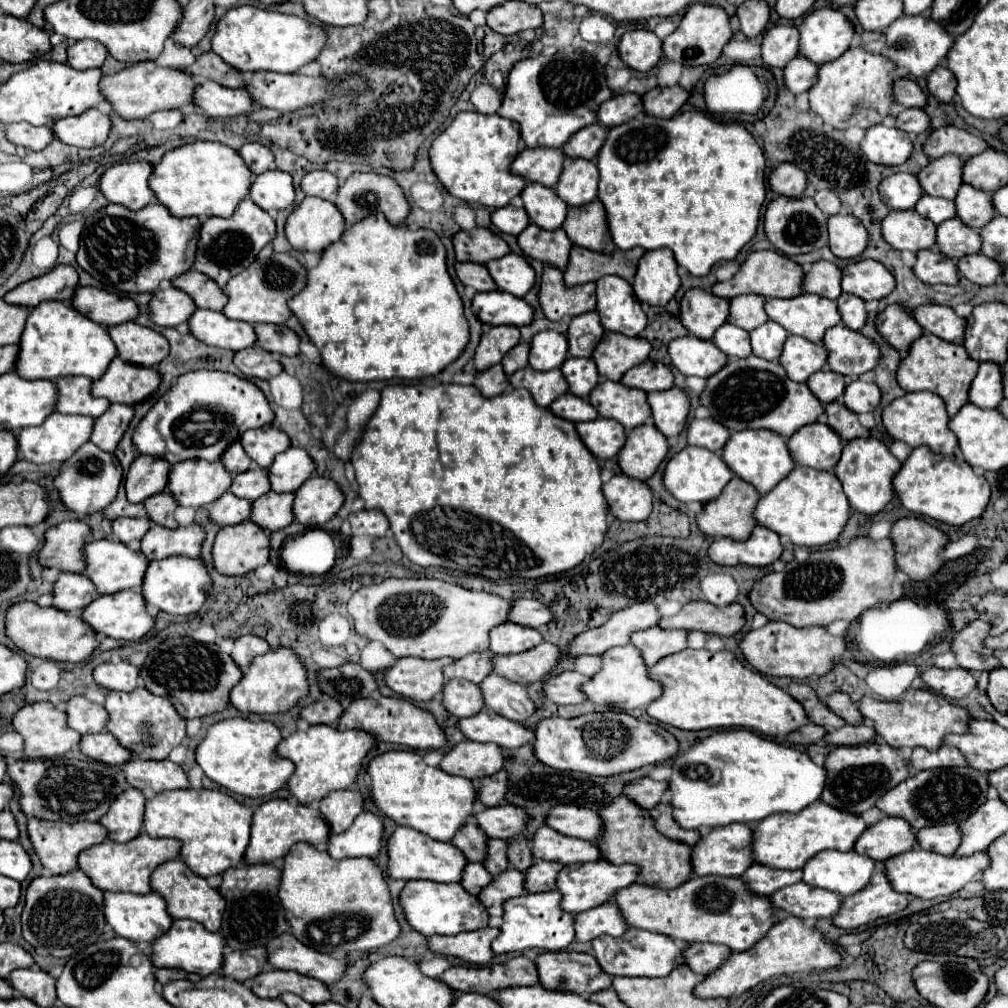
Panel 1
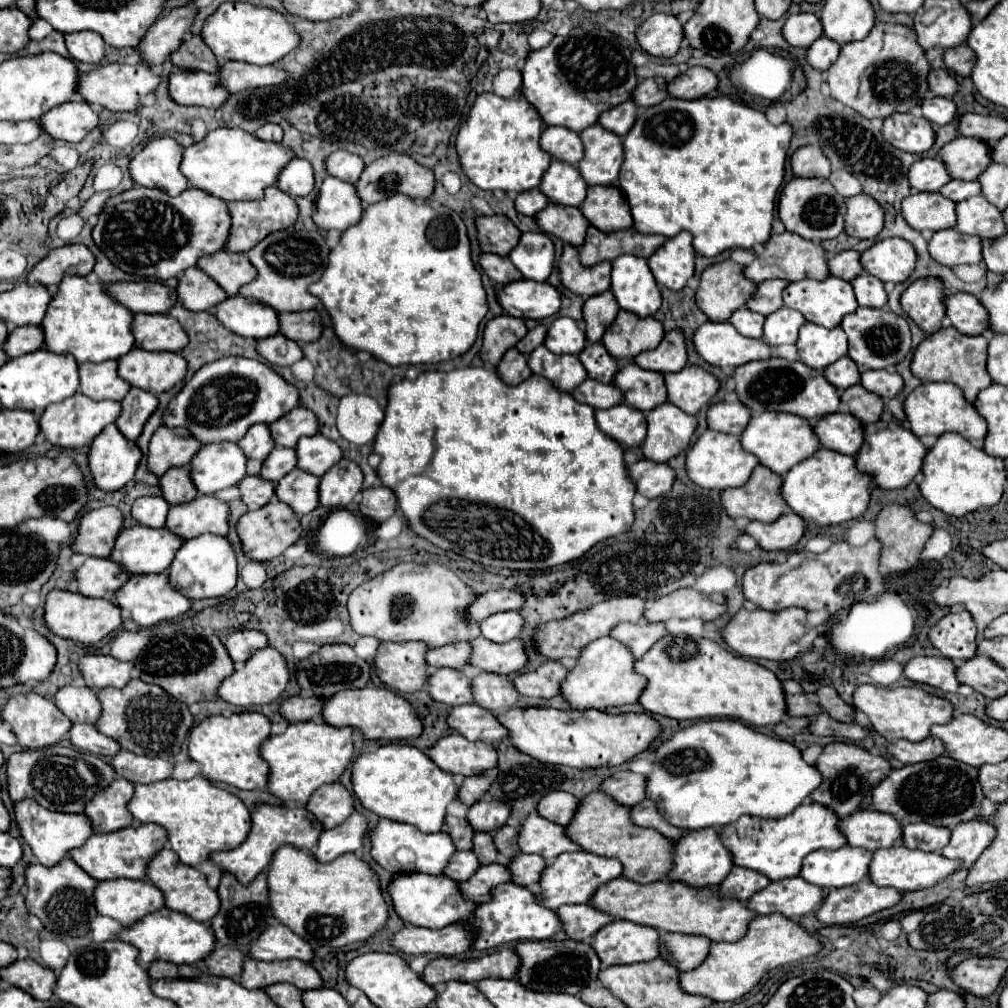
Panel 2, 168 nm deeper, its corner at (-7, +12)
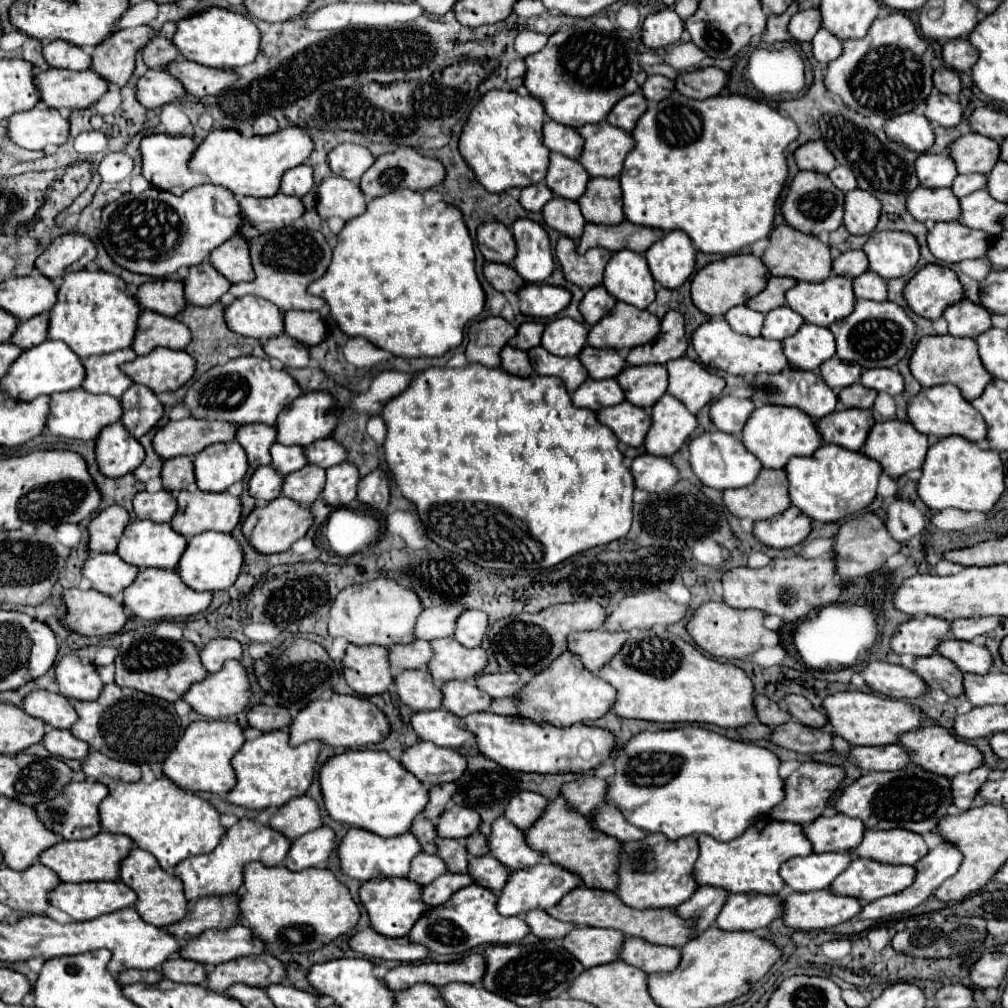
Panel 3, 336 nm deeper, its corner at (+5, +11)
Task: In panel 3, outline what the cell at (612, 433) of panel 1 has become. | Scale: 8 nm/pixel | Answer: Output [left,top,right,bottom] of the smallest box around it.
[598,402,652,446]

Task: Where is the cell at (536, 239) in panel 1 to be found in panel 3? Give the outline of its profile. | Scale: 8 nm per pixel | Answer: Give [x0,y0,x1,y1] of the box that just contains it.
[544,198,584,240]

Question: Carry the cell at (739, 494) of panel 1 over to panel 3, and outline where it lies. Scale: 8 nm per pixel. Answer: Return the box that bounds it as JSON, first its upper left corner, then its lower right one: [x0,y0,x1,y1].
[724,470,790,520]

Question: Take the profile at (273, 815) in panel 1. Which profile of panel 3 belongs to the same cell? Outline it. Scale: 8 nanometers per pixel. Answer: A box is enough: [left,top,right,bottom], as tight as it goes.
[174,818,290,902]

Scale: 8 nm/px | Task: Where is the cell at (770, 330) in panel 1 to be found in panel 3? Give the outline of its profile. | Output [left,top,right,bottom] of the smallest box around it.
[762,306,804,340]

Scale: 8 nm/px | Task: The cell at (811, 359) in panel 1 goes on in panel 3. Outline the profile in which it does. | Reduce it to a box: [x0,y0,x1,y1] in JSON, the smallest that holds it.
[782,324,836,370]

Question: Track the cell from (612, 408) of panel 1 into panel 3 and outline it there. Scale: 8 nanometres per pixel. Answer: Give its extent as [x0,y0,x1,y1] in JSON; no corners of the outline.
[616,364,668,408]

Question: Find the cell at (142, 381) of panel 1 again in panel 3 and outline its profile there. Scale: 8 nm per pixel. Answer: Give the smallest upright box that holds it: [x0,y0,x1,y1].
[122,348,196,394]

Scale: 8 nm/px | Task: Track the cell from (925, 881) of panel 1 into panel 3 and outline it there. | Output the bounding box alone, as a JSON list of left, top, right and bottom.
[830,860,916,904]

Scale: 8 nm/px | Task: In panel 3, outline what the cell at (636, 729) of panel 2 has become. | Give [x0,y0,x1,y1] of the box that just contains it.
[460,712,614,772]

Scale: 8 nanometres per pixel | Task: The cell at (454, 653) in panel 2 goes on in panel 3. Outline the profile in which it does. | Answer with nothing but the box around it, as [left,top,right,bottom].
[388,640,432,672]

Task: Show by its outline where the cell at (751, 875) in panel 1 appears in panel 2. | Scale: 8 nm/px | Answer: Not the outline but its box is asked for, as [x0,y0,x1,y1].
[720,867,770,903]

